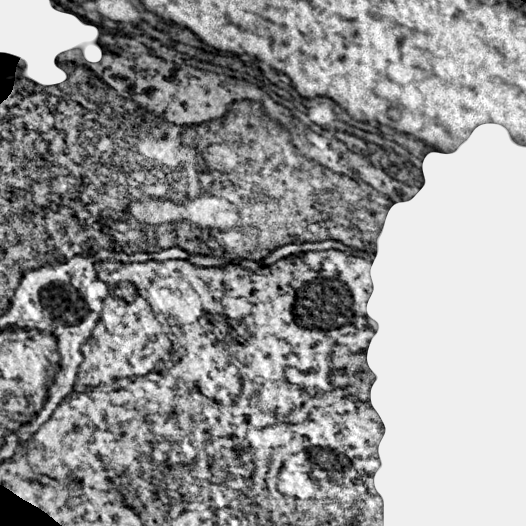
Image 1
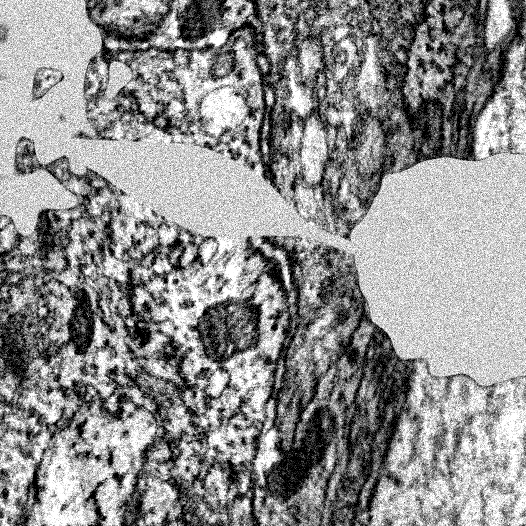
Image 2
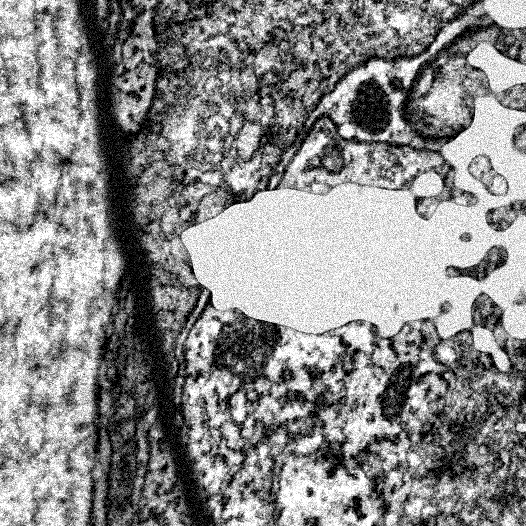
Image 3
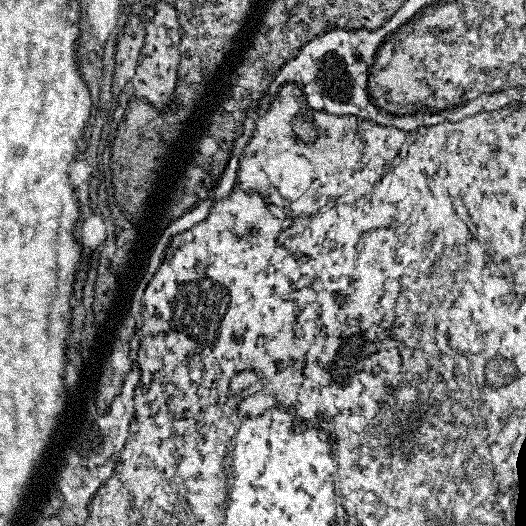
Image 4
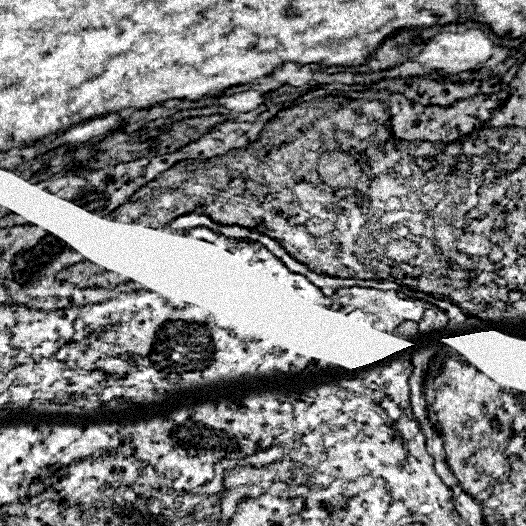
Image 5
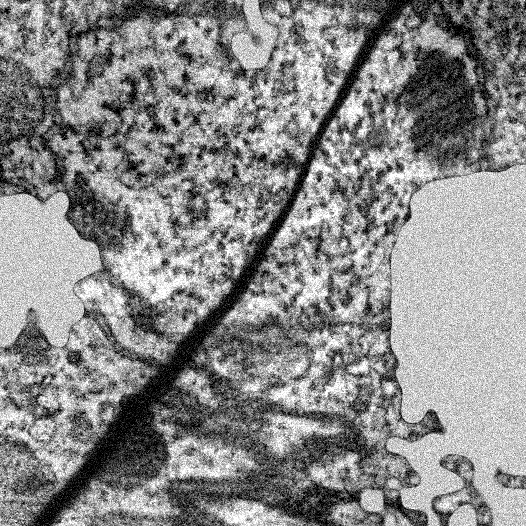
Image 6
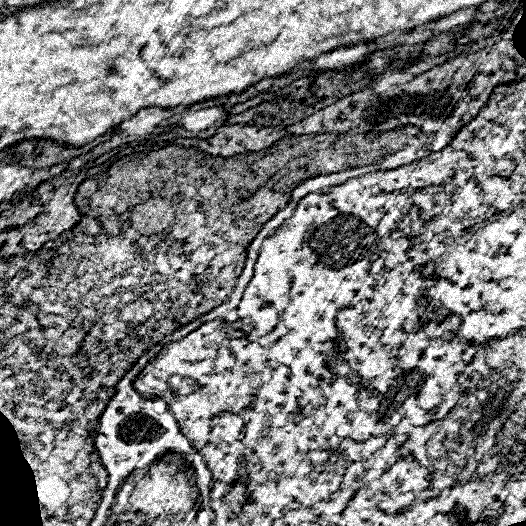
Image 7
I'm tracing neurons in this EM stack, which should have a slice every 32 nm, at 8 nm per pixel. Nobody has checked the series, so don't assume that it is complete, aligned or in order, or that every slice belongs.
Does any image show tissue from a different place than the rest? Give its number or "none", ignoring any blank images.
6

